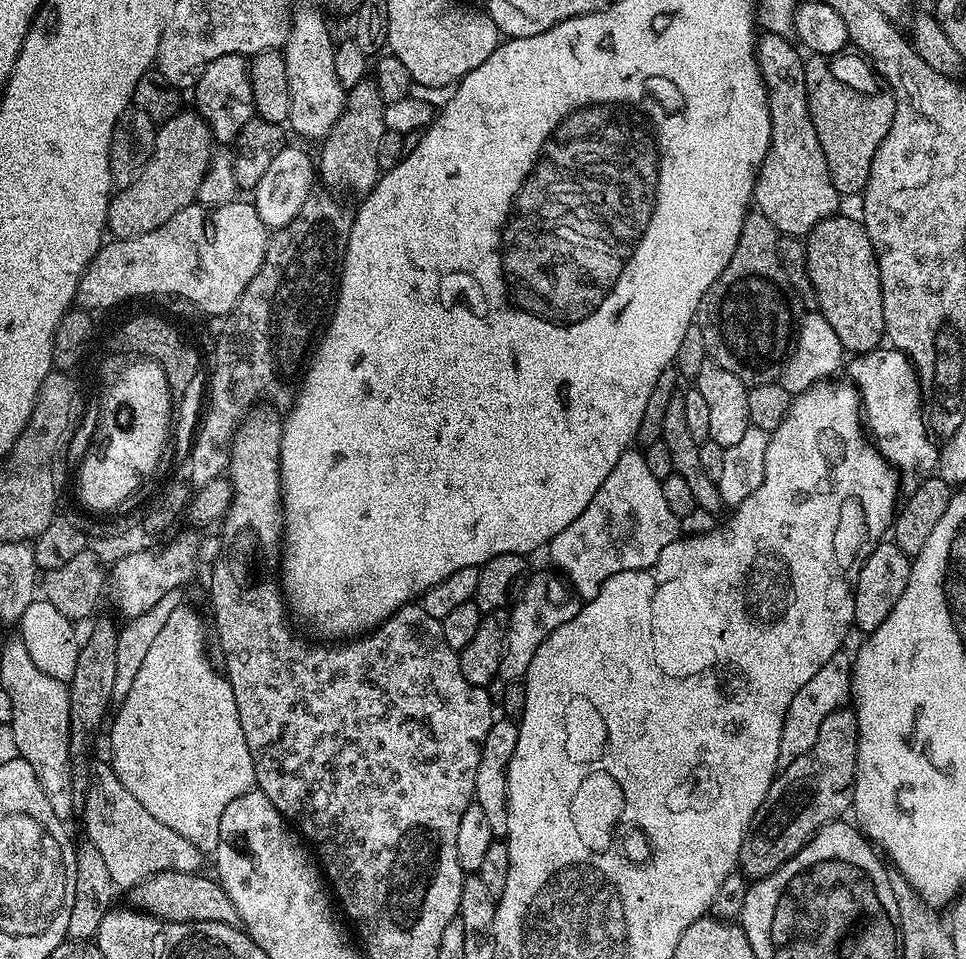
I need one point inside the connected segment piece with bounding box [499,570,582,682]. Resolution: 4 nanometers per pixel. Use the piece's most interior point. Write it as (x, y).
(548, 600)

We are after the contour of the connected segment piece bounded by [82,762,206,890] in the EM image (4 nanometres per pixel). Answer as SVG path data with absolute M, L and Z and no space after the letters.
M111 763L96 764L92 768L92 778L87 781L87 791L82 796L82 808L84 804L84 828L88 831L87 843L98 846L98 854L102 854L106 861L106 867L110 870L110 878L115 882L117 889L131 890L136 884L158 875L159 872L194 872L199 873L206 860L205 853L200 851L182 834L170 830L170 826L162 826L126 786L114 774Z

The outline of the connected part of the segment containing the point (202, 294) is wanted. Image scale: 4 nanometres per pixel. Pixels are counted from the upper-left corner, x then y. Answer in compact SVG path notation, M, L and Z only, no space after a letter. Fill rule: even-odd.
M237 198L226 206L205 208L197 202L178 210L170 222L158 226L158 230L150 230L150 234L138 234L125 240L109 239L82 274L75 303L85 309L89 305L113 304L113 301L120 300L121 297L136 296L136 293L163 294L175 291L190 295L203 309L222 315L225 308L235 308L246 286L250 286L254 274L260 272L269 239L270 229L262 222L262 218L258 218L255 203L248 201L247 204L243 198Z

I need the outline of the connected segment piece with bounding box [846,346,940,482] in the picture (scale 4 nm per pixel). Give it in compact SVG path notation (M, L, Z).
M881 346L872 352L861 352L853 355L847 361L846 372L847 368L849 376L847 379L851 381L860 394L863 423L881 456L896 469L905 481L916 482L921 478L933 475L940 462L940 448L937 441L929 433L928 423L924 421L924 398L920 395L920 383L908 356L902 354L897 348Z

